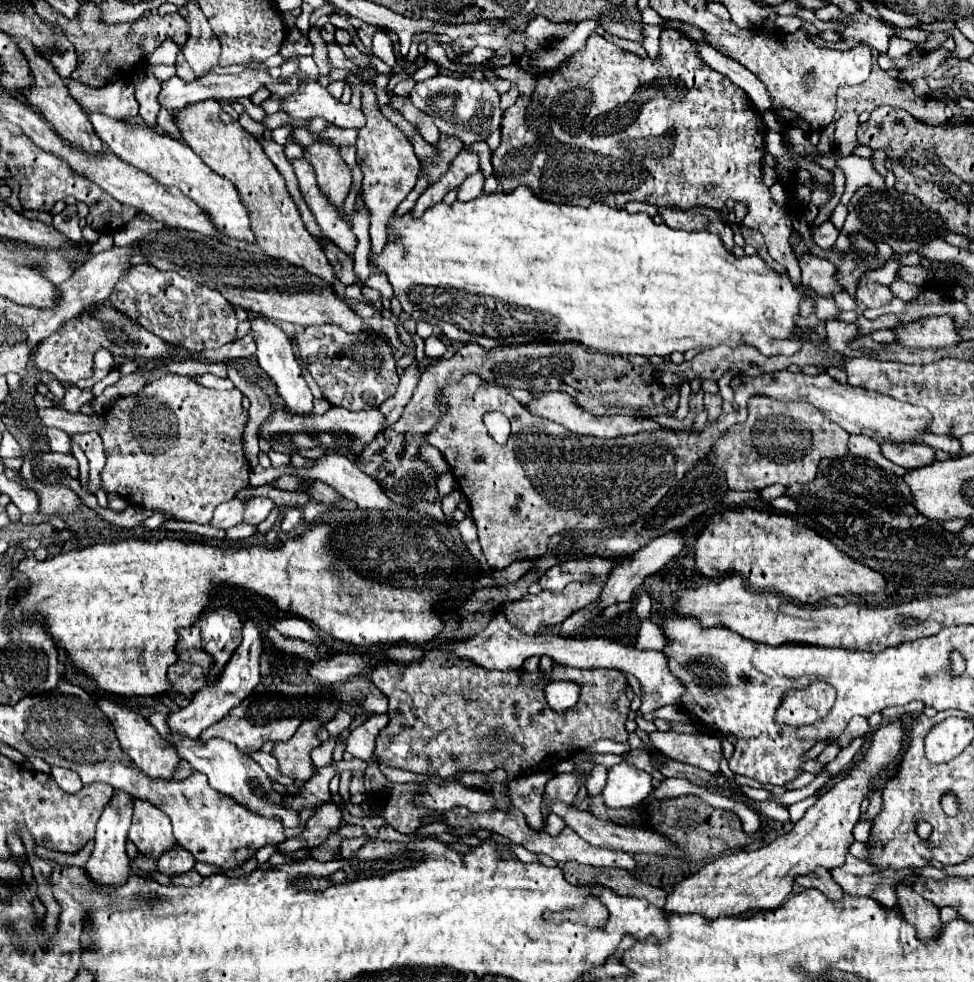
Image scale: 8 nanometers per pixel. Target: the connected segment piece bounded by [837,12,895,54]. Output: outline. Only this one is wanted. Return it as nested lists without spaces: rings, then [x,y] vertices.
[[[863,12],[841,14],[839,20],[843,22],[843,28],[839,28],[837,32],[843,36],[843,40],[853,38],[857,42],[865,42],[867,46],[877,48],[879,54],[887,52],[889,38],[895,34],[893,28],[889,28],[881,20],[875,20]]]

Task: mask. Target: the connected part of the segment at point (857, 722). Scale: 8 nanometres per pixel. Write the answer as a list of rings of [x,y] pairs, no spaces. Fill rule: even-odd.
[[[855,716],[851,722],[849,722],[849,726],[835,738],[835,740],[825,740],[827,744],[837,744],[841,750],[843,748],[847,748],[857,736],[865,736],[865,734],[869,734],[869,724],[867,724],[867,718],[863,718],[863,716]]]

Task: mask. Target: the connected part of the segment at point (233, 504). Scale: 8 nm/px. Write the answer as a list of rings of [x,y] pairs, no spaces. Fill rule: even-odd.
[[[237,498],[229,500],[229,502],[221,504],[221,506],[217,506],[215,516],[211,520],[211,526],[223,528],[223,530],[227,530],[231,526],[237,526],[237,524],[243,522],[243,510],[245,510],[243,500],[237,500]]]

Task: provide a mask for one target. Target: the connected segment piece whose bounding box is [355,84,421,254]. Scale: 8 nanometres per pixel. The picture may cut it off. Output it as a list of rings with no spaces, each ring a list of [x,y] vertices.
[[[363,84],[363,114],[367,118],[367,124],[359,130],[357,136],[357,162],[363,172],[361,192],[365,198],[367,208],[371,210],[371,254],[381,254],[381,246],[385,246],[385,226],[389,222],[389,214],[397,210],[401,200],[411,192],[411,188],[417,182],[419,174],[419,158],[413,152],[411,142],[405,138],[405,134],[391,124],[377,106],[377,98],[369,84]]]

